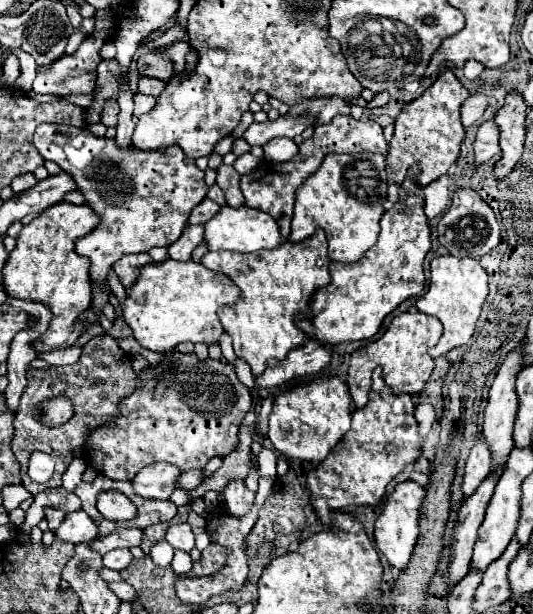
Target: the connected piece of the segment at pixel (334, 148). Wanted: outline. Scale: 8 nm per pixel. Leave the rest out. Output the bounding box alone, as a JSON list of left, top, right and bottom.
[241,115,387,237]

